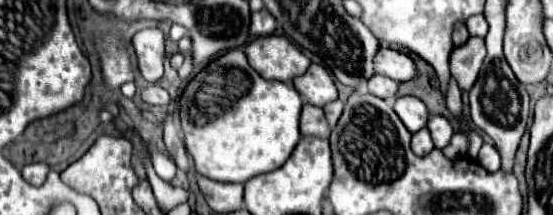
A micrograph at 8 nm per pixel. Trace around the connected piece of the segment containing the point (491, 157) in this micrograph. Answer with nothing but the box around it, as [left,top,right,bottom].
[477,144,501,172]

